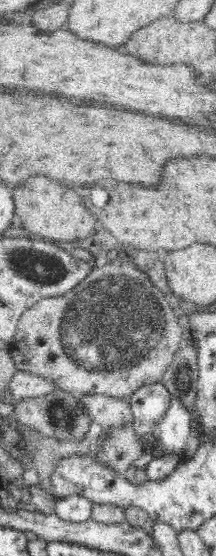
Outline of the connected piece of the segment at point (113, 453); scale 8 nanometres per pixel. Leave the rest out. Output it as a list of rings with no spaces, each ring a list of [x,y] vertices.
[[[112,429],[110,437],[104,443],[104,449],[98,453],[98,458],[105,463],[110,463],[121,473],[128,472],[142,457],[142,447],[136,443],[136,433],[133,429]]]

